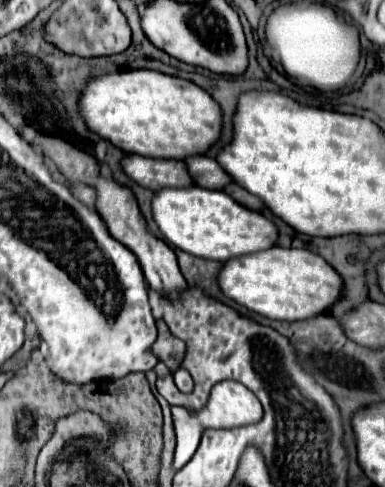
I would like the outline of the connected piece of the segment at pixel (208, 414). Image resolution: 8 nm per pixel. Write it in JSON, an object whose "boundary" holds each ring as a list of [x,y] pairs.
{"boundary":[[[222,381],[212,389],[210,401],[206,407],[198,411],[190,411],[186,407],[172,407],[172,419],[174,419],[174,429],[176,429],[176,453],[174,453],[174,469],[182,469],[198,449],[200,437],[206,429],[232,429],[240,425],[250,425],[262,419],[262,405],[254,397],[250,389],[246,389],[242,383],[236,381]]]}

